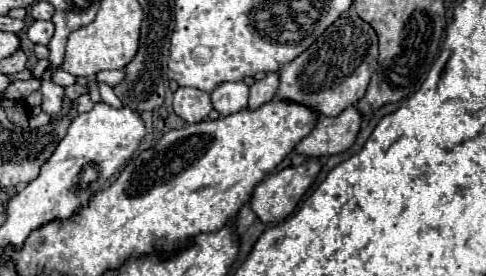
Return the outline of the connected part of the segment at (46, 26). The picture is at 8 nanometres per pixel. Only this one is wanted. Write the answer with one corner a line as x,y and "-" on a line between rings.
34,21
28,27
28,39
32,43
40,43
40,45
48,45
50,37
54,35
54,25
50,21

